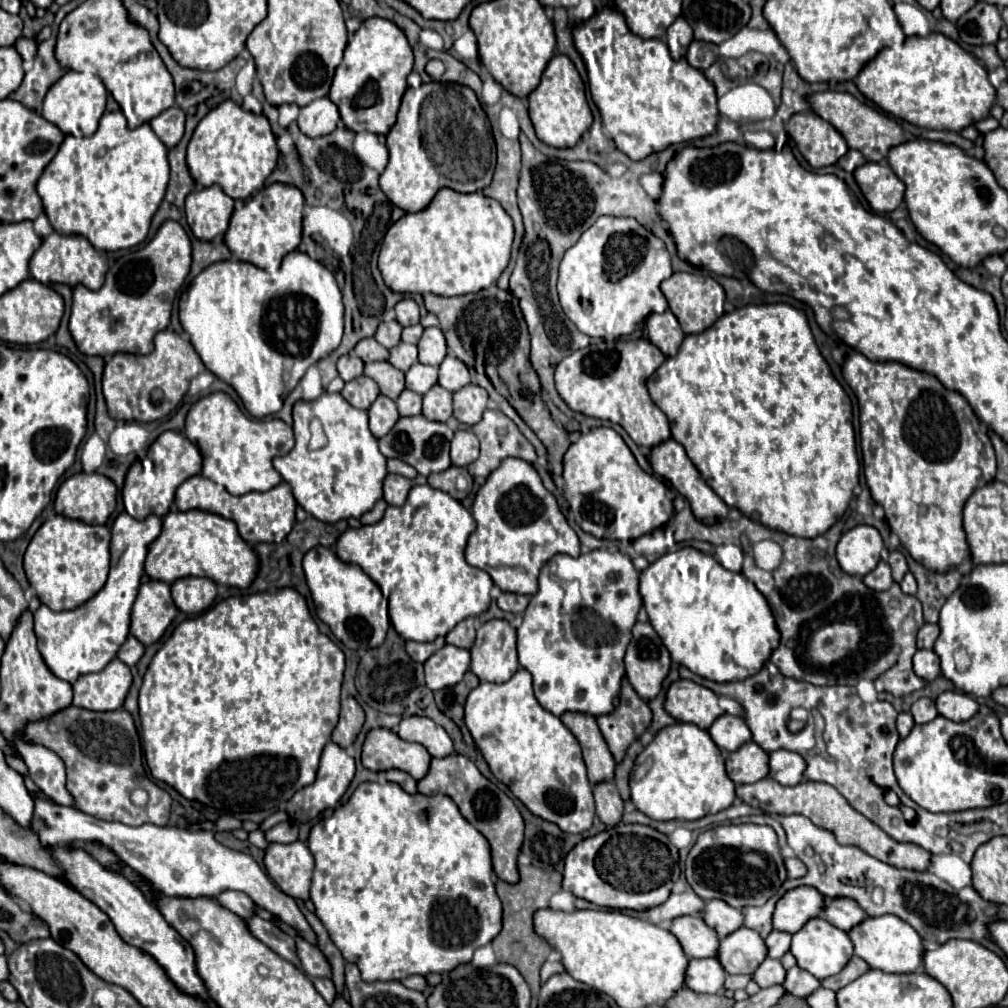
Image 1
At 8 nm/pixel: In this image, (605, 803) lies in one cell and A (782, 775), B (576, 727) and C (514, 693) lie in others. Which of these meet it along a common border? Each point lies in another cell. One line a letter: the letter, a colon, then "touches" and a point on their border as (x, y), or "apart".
A: apart
B: touches (602, 782)
C: touches (594, 801)

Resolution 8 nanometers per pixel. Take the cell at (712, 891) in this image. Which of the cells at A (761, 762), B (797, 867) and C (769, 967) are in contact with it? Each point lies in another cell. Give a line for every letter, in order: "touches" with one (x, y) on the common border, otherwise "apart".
A: apart
B: touches (785, 868)
C: apart

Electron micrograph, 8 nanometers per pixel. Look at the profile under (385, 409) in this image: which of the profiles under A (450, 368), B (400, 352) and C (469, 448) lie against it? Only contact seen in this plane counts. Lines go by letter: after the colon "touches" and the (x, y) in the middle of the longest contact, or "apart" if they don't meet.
A: apart
B: apart
C: apart

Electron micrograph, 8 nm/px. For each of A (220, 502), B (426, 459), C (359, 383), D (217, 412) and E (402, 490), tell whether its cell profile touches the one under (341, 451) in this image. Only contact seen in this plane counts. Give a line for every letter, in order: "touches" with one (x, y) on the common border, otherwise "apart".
A: touches (291, 490)
B: touches (380, 450)
C: touches (351, 404)
D: touches (284, 454)
E: touches (382, 485)

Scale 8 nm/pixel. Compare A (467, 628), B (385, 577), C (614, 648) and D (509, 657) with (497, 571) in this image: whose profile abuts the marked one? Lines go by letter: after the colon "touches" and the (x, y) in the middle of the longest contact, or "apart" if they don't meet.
A: apart
B: touches (465, 549)
C: touches (538, 576)
D: apart

